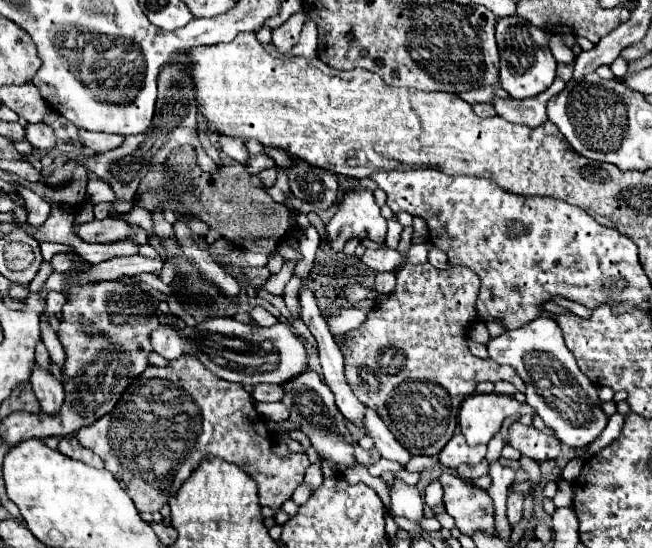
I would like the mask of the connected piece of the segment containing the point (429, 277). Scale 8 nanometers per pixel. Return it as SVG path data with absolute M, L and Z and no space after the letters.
M425 262L404 265L395 270L395 276L395 288L387 300L375 304L375 308L367 312L365 322L347 334L347 342L341 348L345 356L345 378L359 402L377 412L401 446L413 456L437 456L457 430L461 402L475 392L479 382L509 380L519 392L525 392L525 382L511 366L481 360L469 352L467 336L477 318L475 300L479 290L479 278L473 270L461 266L439 270Z

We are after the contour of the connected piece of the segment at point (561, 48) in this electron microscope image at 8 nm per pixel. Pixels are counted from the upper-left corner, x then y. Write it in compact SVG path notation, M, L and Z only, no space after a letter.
M549 34L547 38L549 38L549 50L551 50L551 54L555 56L557 62L567 64L567 62L571 62L575 58L575 54L565 46L565 42L561 40L559 34Z

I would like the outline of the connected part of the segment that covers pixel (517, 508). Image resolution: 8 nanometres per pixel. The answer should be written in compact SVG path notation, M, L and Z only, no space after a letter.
M509 492L509 498L507 498L507 520L515 526L519 524L519 520L523 518L523 500L527 496L535 496L533 492L531 494L519 494L519 492Z

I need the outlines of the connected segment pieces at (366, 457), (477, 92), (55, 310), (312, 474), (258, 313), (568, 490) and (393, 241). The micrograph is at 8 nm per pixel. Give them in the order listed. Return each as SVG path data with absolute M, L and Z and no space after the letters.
M351 442L353 444L353 448L355 448L355 458L357 458L357 462L359 464L363 464L363 466L367 466L367 464L373 464L373 462L377 462L381 456L377 454L377 450L371 450L371 452L367 452L367 450L363 450L359 444L355 444L355 442Z
M479 86L479 88L455 92L455 94L469 104L475 104L475 102L489 102L491 104L493 102L493 88L491 86Z
M49 292L47 294L47 306L49 306L49 312L43 312L43 320L50 324L49 318L53 314L59 314L61 312L61 308L63 308L63 304L65 304L65 296L61 294L61 292Z
M319 456L319 462L317 462L317 464L311 464L311 466L307 468L307 472L305 472L305 482L307 482L307 484L313 488L313 490L317 490L317 488L323 484L321 462L323 462L323 458Z
M255 306L255 308L251 308L251 318L253 318L253 322L257 324L257 326L273 326L273 324L277 324L277 318L273 316L273 314L269 314L265 308L261 308L261 306Z
M557 480L557 494L553 496L553 504L555 504L555 508L573 504L573 488L567 480Z
M390 219L387 221L387 234L385 238L386 246L389 248L393 248L393 250L397 249L400 238L401 232L403 227L396 219Z

